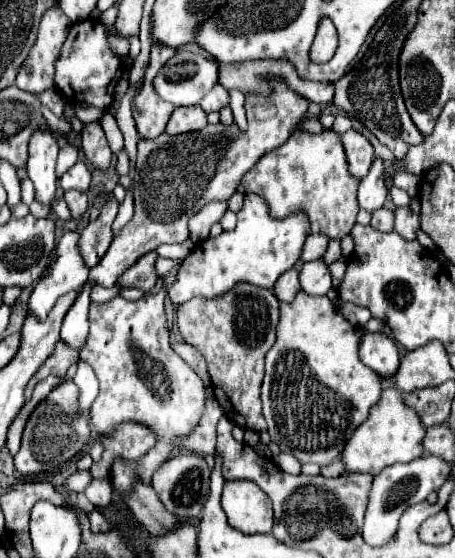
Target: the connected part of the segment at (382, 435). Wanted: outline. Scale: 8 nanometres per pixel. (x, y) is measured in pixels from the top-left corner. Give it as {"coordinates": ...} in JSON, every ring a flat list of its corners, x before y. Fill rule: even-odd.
{"coordinates":[[383,380,383,398,377,406,369,410,369,418,355,430,353,438,345,446,345,454,341,456,343,464,349,472,367,472,377,476,383,468,395,462,411,462,425,454,423,448,425,426,419,414,405,404,401,390,393,382]]}

